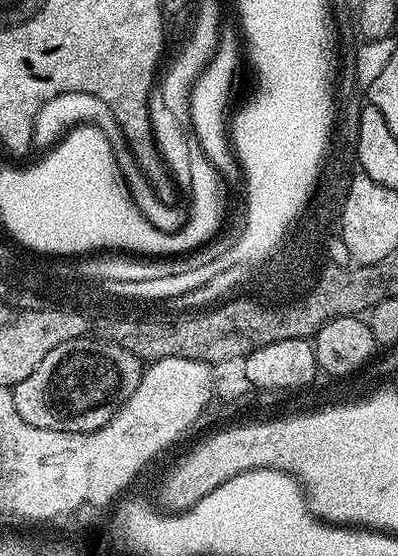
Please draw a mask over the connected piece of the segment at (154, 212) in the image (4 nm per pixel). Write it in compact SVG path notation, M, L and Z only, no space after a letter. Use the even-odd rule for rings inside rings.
M64 92L60 96L52 96L52 100L48 100L48 104L44 104L44 108L40 108L40 112L36 112L30 140L37 149L39 146L39 151L45 152L57 147L63 141L61 138L65 134L69 135L75 126L84 125L95 126L97 130L104 132L108 144L112 144L116 164L124 176L127 188L130 189L132 200L136 204L136 208L140 208L140 212L148 220L148 224L160 228L160 232L176 232L180 229L188 217L187 211L183 207L181 210L181 205L178 204L173 206L164 204L164 200L160 200L160 196L156 196L156 192L152 192L152 184L148 184L144 172L140 172L134 154L130 151L130 145L126 143L124 132L120 128L120 124L116 124L116 116L112 116L112 112L108 108L108 104L104 104L104 100L100 100L88 92Z

